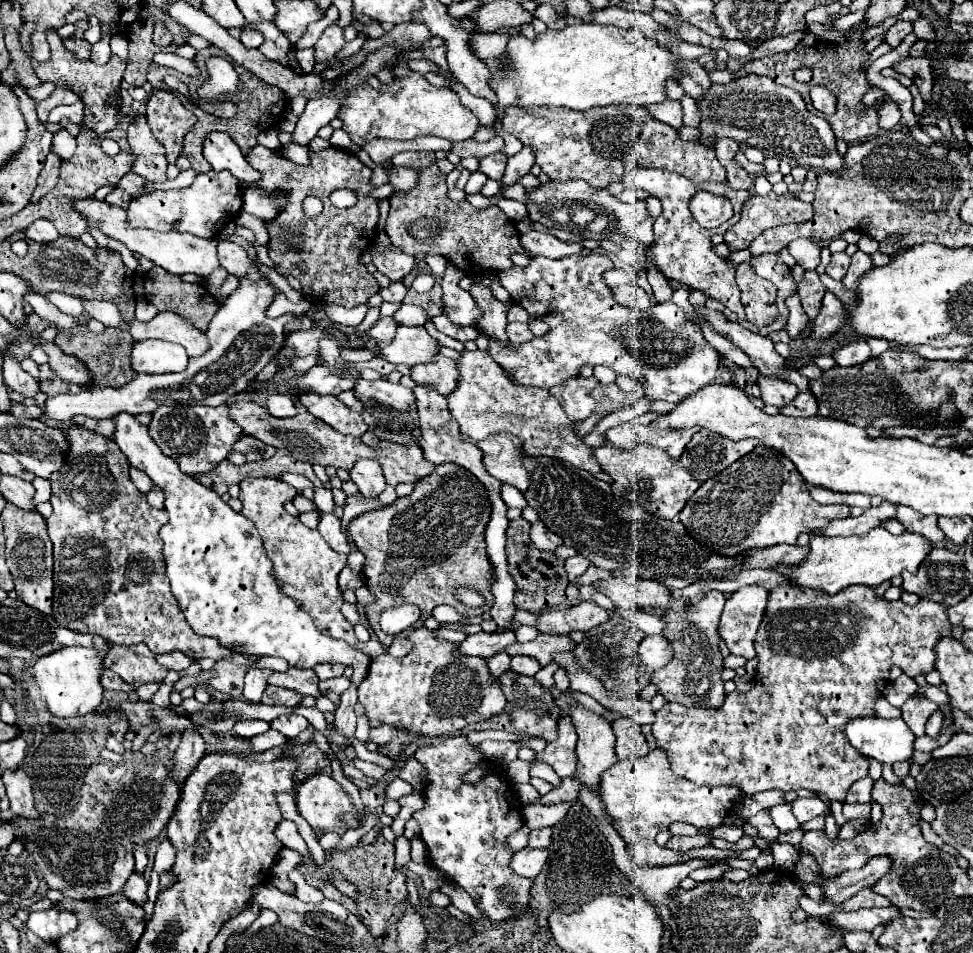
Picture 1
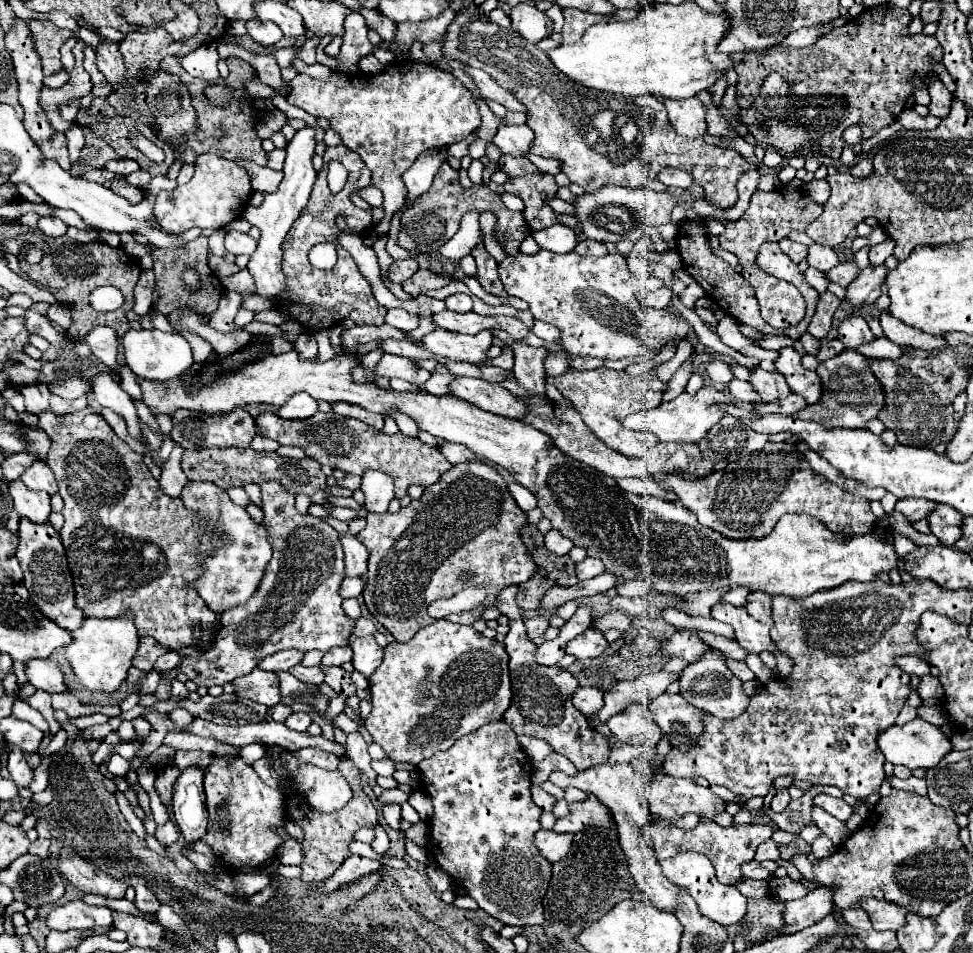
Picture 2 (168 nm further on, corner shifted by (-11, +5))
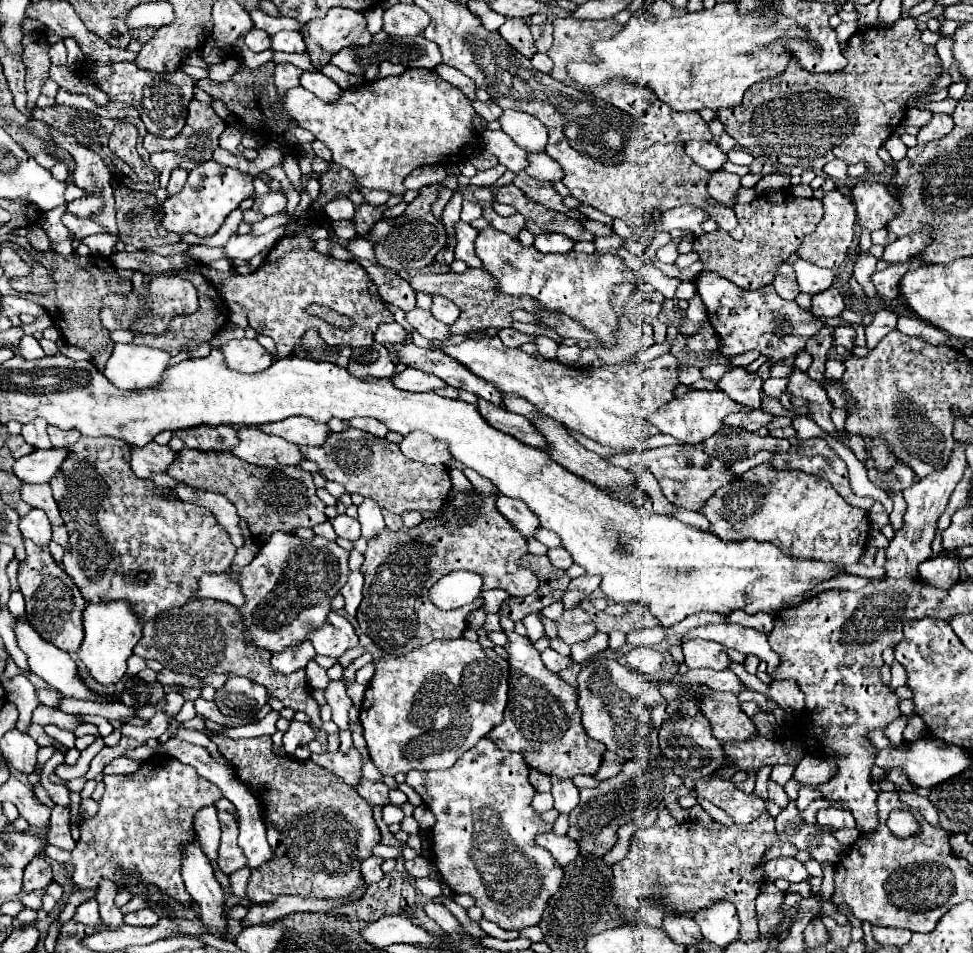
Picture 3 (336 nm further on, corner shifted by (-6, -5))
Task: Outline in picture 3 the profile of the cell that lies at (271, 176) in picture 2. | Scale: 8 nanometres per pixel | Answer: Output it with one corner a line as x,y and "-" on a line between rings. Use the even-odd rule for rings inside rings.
268,192
262,196
254,196
254,206
256,212
264,216
274,216
280,214
286,208
286,196
282,192

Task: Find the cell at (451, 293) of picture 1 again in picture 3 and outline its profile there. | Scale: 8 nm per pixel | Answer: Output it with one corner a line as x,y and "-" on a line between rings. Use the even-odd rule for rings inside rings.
434,298
432,300
432,308
430,308
432,316
444,324
454,324
456,318
460,316
460,308
454,306
450,300
446,298

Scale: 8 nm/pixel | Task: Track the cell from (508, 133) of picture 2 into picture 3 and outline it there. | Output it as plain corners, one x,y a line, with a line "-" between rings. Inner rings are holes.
530,152
528,154
528,166
524,172
536,180
562,180
562,168
558,168
558,162
552,160
546,152

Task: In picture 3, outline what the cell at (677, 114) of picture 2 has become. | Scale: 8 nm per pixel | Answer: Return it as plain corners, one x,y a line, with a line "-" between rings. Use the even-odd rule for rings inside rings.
690,140
686,142
686,154
702,168
708,168
710,172
716,172
722,168
726,154
722,148
708,140

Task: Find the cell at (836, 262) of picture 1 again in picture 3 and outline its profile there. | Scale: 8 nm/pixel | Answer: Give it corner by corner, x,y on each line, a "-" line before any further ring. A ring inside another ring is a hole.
830,286
826,292
818,292
812,296
812,312
814,316
834,318
844,310
844,298
836,286

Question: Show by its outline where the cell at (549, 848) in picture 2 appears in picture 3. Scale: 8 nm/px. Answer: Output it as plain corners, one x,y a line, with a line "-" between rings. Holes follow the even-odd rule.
552,832
538,834
536,844
546,848
560,866
566,866
568,862
572,862
578,856
578,844
574,840
570,840
568,836
556,836

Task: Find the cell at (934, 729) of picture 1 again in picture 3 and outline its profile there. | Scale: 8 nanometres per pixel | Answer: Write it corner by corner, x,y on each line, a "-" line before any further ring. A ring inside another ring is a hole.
912,716
909,718
908,724
903,731
903,739
905,741
917,740
924,736
927,731
927,727
923,720
918,716

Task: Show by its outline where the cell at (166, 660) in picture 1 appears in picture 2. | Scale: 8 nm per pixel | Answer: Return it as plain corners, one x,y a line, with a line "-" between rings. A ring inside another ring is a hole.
165,652
163,656
159,656
157,658
157,664
155,664
155,670
157,672
165,672
165,670
171,670
171,668
175,668
181,660
181,654
177,654
177,652

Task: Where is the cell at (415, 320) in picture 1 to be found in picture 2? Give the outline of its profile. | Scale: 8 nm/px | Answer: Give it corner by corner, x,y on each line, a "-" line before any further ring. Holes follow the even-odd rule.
389,310
385,316
385,322
399,328
399,330
409,332
409,330
415,330
419,326
419,316
409,314
405,310

